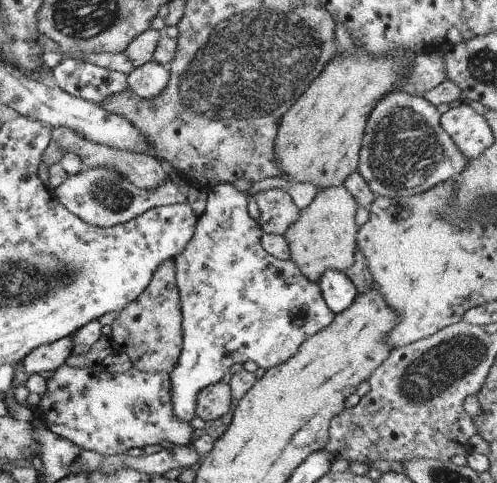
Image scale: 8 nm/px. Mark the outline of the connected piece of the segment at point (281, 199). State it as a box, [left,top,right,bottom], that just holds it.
[252,188,299,236]

